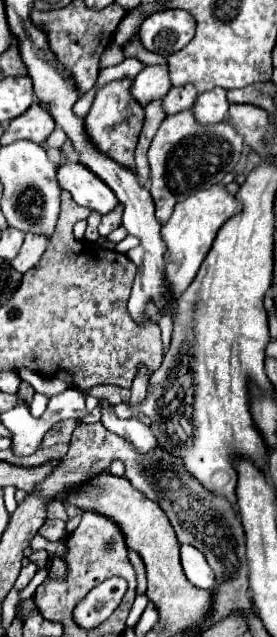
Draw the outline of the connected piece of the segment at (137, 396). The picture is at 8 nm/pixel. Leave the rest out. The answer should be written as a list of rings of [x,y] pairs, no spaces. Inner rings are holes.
[[[141,366],[137,378],[133,380],[133,386],[131,386],[131,400],[129,400],[129,406],[135,406],[135,404],[141,404],[141,400],[147,396],[147,382],[149,382],[149,374],[147,374],[147,368]]]

